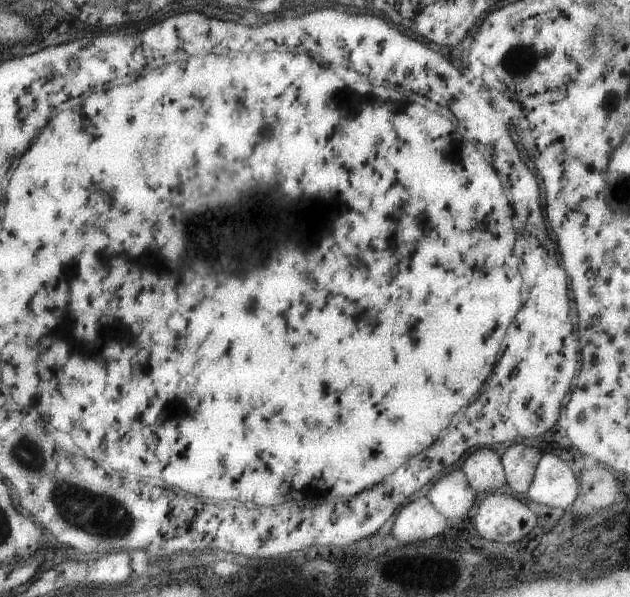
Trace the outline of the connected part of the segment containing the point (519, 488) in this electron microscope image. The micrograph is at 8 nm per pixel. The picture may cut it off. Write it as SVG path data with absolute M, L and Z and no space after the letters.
M524 444L510 446L502 455L506 476L509 478L510 488L514 492L526 494L533 482L540 460L540 450L528 448Z

